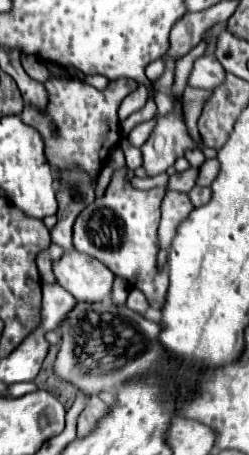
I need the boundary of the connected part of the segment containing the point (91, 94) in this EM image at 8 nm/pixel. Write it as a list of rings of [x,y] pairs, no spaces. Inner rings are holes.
[[[49,78],[45,86],[49,90],[47,112],[39,112],[37,108],[25,104],[25,110],[21,114],[23,122],[33,126],[43,136],[47,160],[55,170],[79,166],[87,174],[97,176],[109,156],[111,146],[117,146],[121,138],[117,108],[121,100],[137,88],[137,82],[133,82],[131,78],[117,78],[109,82],[105,90],[95,90],[93,86],[77,78]],[[51,124],[55,124],[59,132],[53,132]]]

